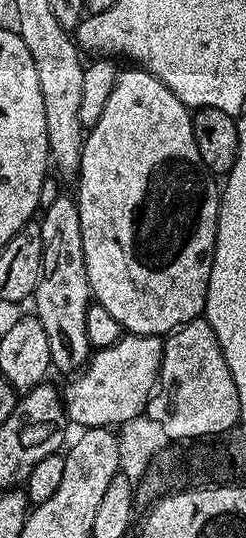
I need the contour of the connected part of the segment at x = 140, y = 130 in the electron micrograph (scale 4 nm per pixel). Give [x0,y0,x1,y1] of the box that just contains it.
[75,68,221,336]

